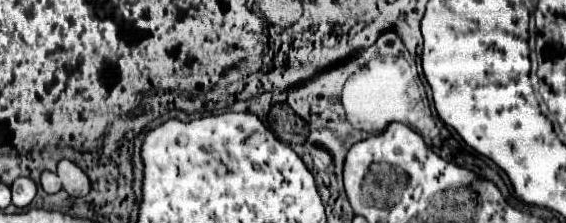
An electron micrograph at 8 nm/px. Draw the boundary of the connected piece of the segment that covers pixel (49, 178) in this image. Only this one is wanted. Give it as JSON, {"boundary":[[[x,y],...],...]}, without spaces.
{"boundary":[[[45,171],[41,175],[41,187],[45,189],[45,193],[57,193],[61,189],[61,181],[57,177],[57,173],[51,173],[51,171]]]}

